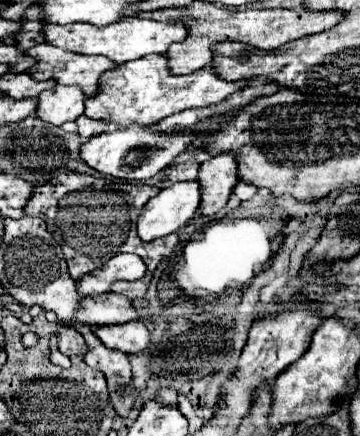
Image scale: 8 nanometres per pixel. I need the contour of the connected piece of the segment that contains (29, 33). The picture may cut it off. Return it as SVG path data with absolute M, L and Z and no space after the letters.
M25 21L25 29L21 29L21 33L17 33L17 41L19 41L19 49L27 51L33 45L45 43L45 35L43 35L43 23L41 21Z

